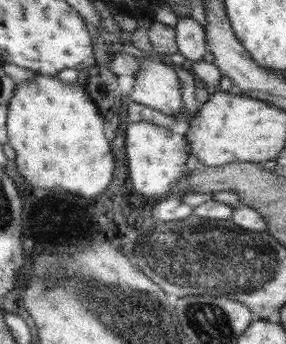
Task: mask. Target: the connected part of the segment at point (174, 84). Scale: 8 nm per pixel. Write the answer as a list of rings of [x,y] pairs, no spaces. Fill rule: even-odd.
[[[138,52],[135,59],[140,72],[135,76],[129,97],[137,104],[159,110],[161,114],[173,117],[183,107],[181,86],[174,70],[161,62],[152,61],[149,56]]]

